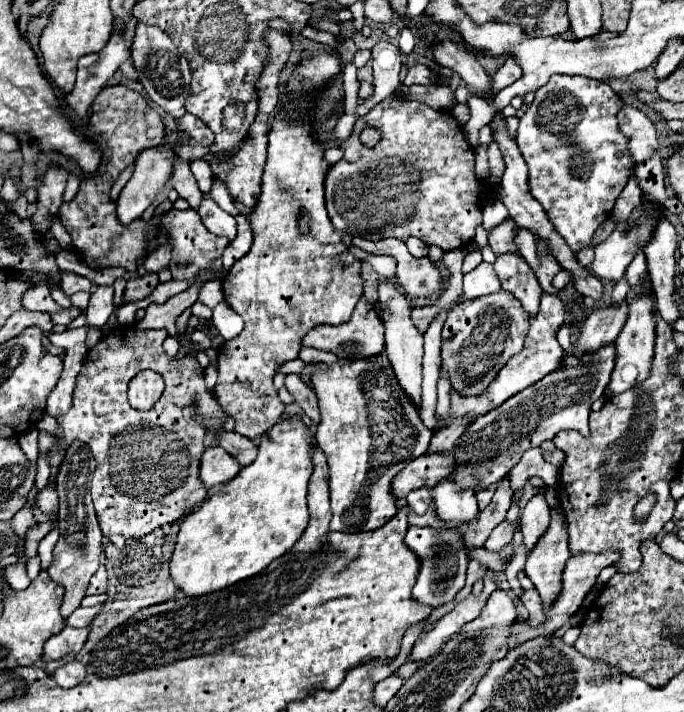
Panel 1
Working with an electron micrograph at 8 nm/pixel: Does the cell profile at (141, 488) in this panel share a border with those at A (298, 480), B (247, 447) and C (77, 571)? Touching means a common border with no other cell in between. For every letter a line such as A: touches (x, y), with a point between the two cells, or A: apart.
A: touches (194, 509)
B: touches (216, 436)
C: touches (89, 488)

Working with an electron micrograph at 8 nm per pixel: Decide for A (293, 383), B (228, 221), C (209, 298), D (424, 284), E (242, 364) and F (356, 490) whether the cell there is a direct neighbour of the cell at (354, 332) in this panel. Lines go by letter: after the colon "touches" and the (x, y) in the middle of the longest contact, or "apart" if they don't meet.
A: apart
B: apart
C: apart
D: apart
E: touches (331, 324)
F: touches (360, 357)

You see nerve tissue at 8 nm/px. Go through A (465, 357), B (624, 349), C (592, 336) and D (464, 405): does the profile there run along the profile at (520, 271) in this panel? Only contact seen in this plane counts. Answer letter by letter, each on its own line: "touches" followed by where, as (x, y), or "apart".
A: touches (518, 299)
B: apart
C: apart
D: touches (538, 305)

